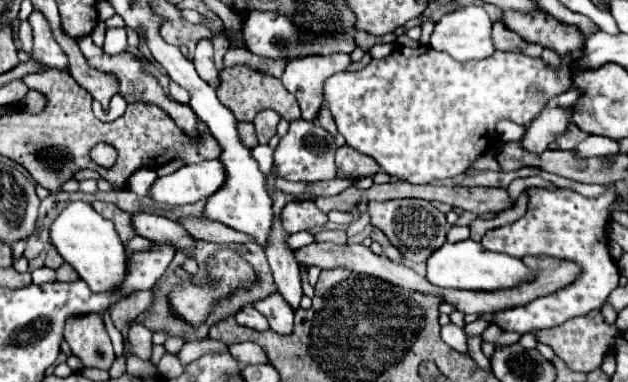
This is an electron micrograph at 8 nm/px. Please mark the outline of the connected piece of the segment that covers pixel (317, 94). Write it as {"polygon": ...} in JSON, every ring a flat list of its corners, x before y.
{"polygon":[[329,54,329,56,299,56,291,60,281,76,283,86,297,98,303,118,313,120,323,102,323,82,327,76,345,70,351,64,349,54]]}

